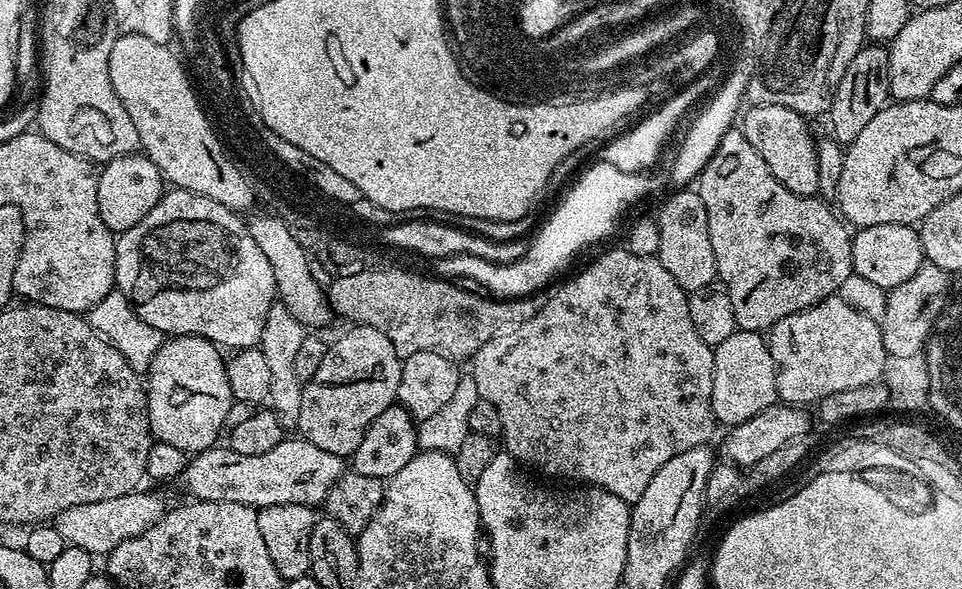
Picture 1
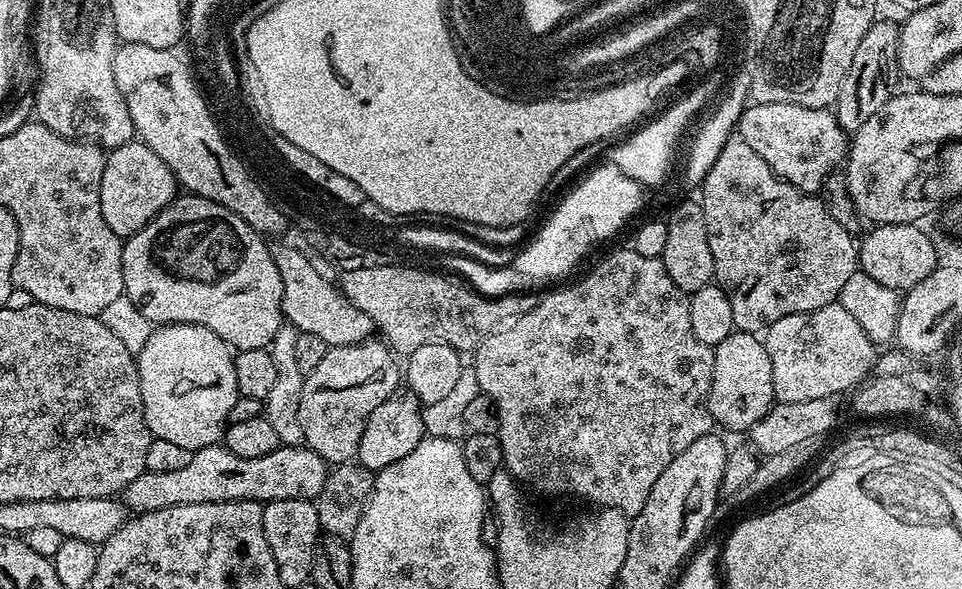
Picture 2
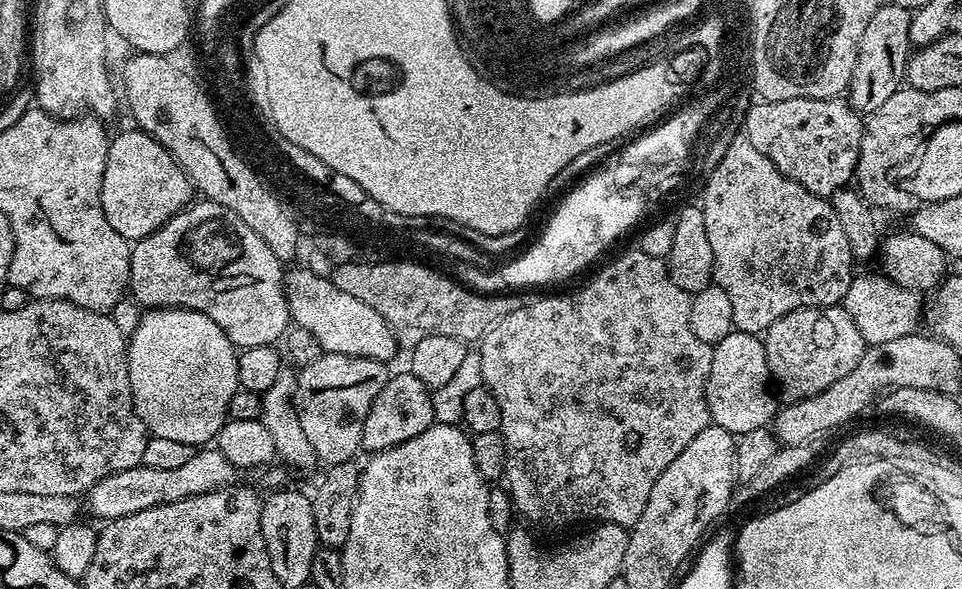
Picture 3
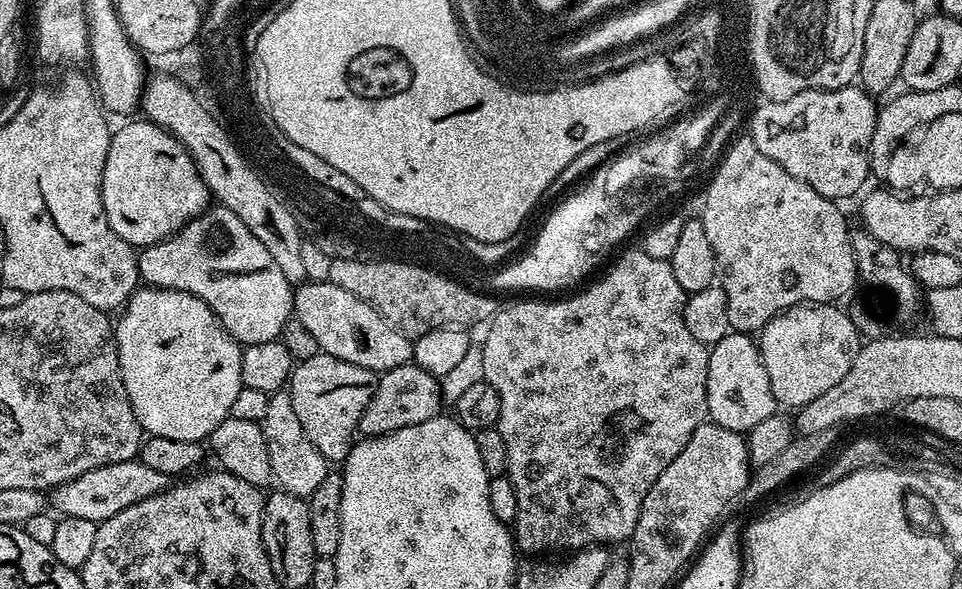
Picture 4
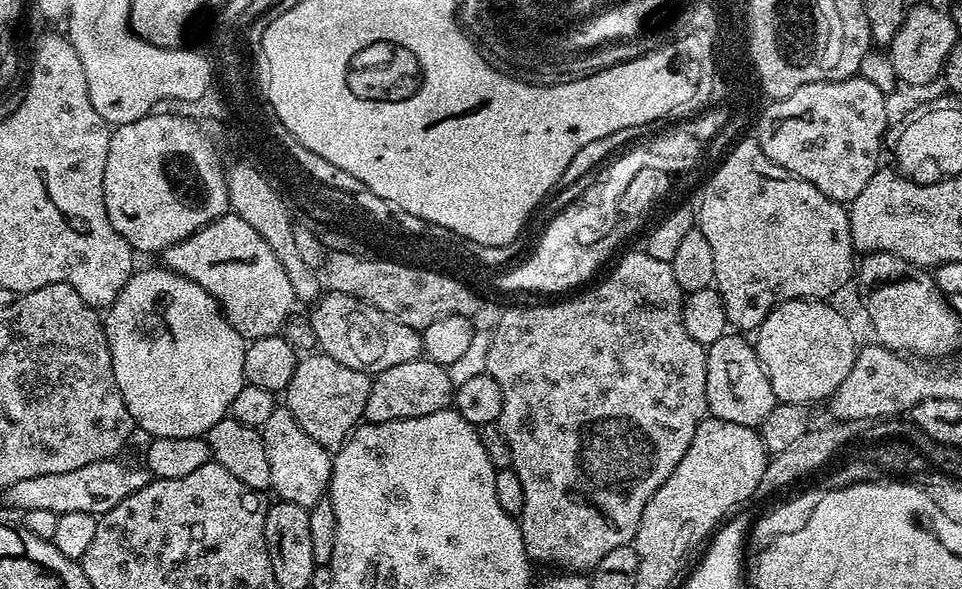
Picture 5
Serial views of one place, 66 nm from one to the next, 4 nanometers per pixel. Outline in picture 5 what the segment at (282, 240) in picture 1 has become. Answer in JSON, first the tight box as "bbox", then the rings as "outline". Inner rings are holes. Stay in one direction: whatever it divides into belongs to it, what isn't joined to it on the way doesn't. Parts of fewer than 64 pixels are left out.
{"bbox":[310,291,424,374],"outline":[[[329,291],[321,295],[311,309],[310,319],[319,351],[334,358],[334,362],[342,362],[342,366],[350,366],[350,370],[375,374],[390,370],[390,366],[399,366],[401,362],[419,360],[424,351],[424,342],[417,329],[398,322],[364,300],[341,292]]]}

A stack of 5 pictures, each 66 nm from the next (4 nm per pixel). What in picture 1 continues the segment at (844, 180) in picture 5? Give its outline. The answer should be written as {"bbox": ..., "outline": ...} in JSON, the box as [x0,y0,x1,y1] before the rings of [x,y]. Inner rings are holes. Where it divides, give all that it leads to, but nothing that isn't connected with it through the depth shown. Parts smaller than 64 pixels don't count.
{"bbox":[742,104,820,196],"outline":[[[752,104],[749,112],[742,116],[742,131],[746,142],[758,150],[762,162],[790,190],[799,196],[816,196],[820,192],[820,175],[816,161],[816,140],[808,133],[805,117],[786,106],[770,106],[769,104]]]}

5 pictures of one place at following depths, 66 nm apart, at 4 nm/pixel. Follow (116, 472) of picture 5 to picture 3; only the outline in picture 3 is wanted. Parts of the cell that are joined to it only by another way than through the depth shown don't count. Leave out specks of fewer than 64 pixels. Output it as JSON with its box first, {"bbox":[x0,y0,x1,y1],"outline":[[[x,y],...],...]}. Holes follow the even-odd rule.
{"bbox":[86,446,238,522],"outline":[[[204,446],[196,451],[194,458],[189,458],[183,466],[174,470],[157,470],[145,464],[134,466],[130,470],[122,470],[118,474],[110,474],[102,478],[86,493],[86,508],[98,516],[102,522],[126,518],[126,514],[138,514],[138,510],[150,510],[150,506],[162,506],[166,502],[180,502],[182,498],[190,498],[198,494],[206,494],[210,490],[228,488],[237,483],[238,469],[226,458],[222,458],[215,446]]]}

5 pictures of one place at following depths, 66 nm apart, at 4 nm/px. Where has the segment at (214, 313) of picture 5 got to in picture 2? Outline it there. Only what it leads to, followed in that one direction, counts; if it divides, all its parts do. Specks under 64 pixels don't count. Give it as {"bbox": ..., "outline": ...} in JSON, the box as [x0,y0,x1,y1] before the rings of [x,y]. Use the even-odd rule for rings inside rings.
{"bbox":[136,324,238,450],"outline":[[[162,324],[153,327],[146,346],[142,346],[136,356],[136,369],[142,390],[146,426],[155,439],[195,450],[217,443],[223,437],[230,406],[234,406],[238,395],[233,355],[233,349],[228,347],[225,340],[201,324]]]}

